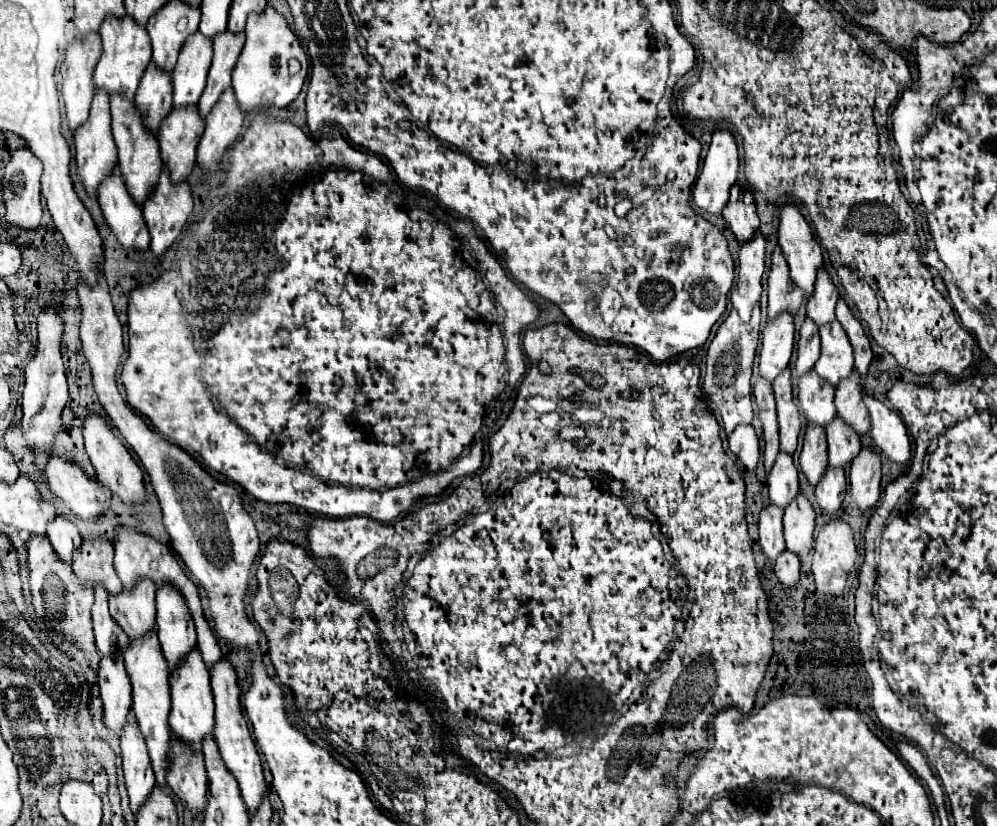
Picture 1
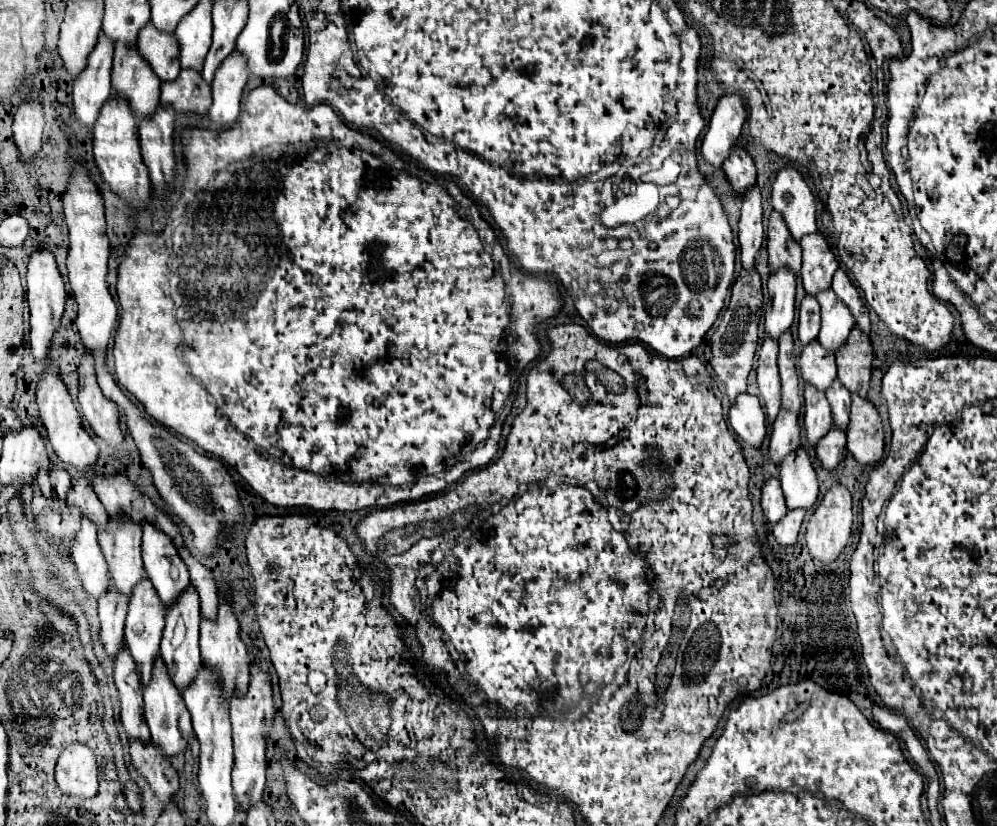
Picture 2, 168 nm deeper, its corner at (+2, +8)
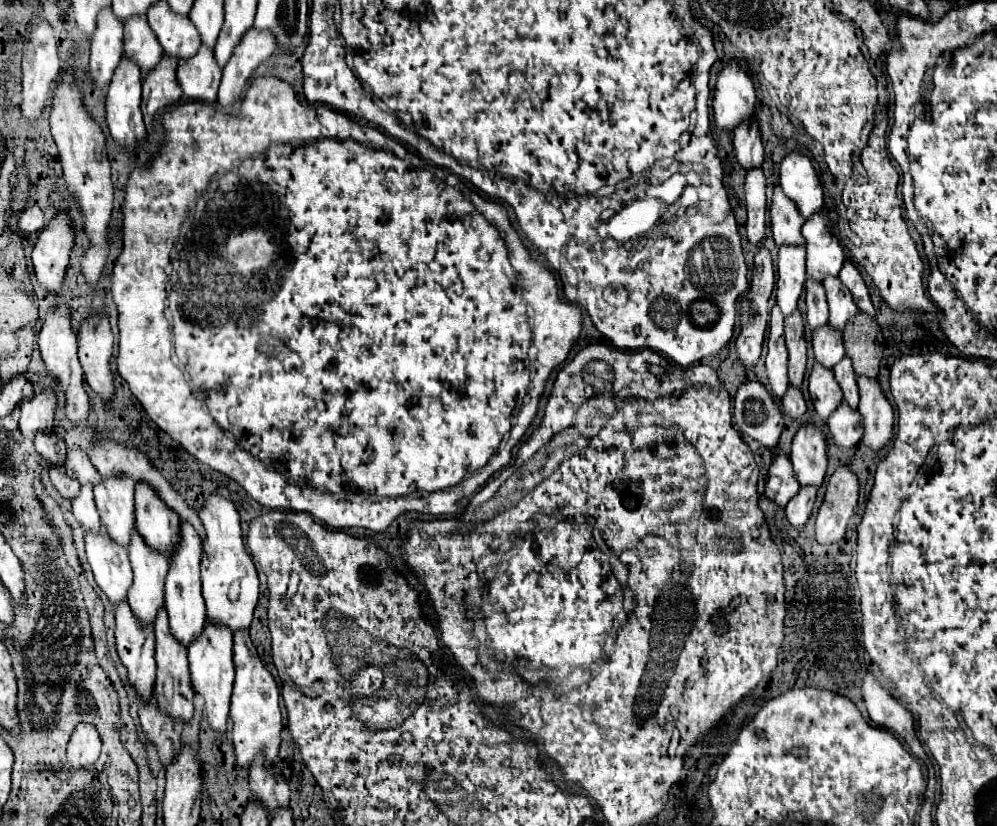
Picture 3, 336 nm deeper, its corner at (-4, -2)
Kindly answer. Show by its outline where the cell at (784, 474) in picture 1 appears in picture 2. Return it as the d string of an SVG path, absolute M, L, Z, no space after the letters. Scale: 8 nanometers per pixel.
M779 410L779 416L771 430L771 442L769 442L769 456L775 466L781 464L781 460L787 456L787 452L795 452L799 448L799 422L797 414Z

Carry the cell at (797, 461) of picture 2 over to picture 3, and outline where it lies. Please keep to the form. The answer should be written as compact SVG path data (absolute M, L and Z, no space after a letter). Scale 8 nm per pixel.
M815 422L799 426L789 456L801 486L821 486L827 470L827 436Z

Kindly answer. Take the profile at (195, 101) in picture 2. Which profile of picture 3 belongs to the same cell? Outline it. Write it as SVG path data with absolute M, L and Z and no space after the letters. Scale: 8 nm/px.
M201 46L199 54L195 54L191 62L183 62L183 66L177 68L177 78L187 98L205 100L205 102L217 100L221 70L219 64L215 62L213 50Z

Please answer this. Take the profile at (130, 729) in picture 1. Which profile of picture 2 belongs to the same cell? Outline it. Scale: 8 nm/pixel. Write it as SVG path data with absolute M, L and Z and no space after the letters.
M123 648L115 660L115 686L121 700L121 724L127 736L149 742L151 736L143 716L143 688L139 682L137 666L133 664L127 648Z

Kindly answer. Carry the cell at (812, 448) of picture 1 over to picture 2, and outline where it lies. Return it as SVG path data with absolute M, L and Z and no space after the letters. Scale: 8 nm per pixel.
M805 384L805 436L809 446L817 446L817 442L831 430L831 408L823 392L815 390L813 386Z

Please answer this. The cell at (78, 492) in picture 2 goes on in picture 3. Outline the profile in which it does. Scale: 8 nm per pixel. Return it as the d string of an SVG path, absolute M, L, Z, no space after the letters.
M73 446L67 450L67 460L65 460L65 470L69 476L77 478L81 484L85 482L91 482L91 484L97 484L101 478L99 478L99 472L95 470L95 466L91 466L91 460L89 456L85 454L85 450Z

